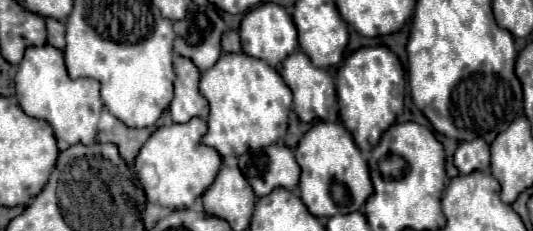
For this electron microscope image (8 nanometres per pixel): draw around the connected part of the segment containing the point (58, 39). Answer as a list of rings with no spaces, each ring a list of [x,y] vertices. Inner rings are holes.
[[[46,19],[46,27],[48,27],[48,43],[56,49],[64,49],[66,45],[66,27],[64,23],[56,21],[56,19]]]

